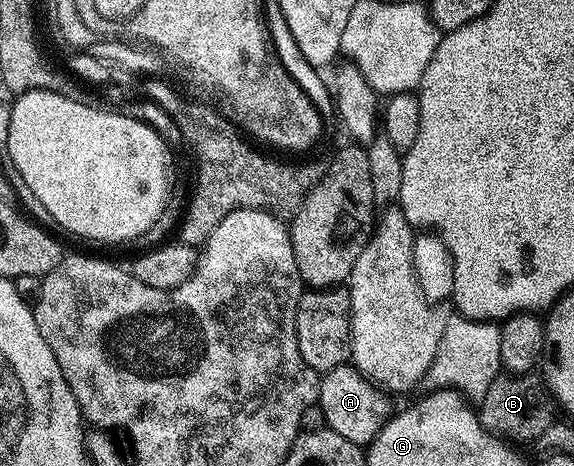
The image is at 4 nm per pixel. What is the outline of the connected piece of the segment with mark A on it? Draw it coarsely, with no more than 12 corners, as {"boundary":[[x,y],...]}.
{"boundary":[[350,363],[322,373],[326,427],[370,445],[392,397]]}

